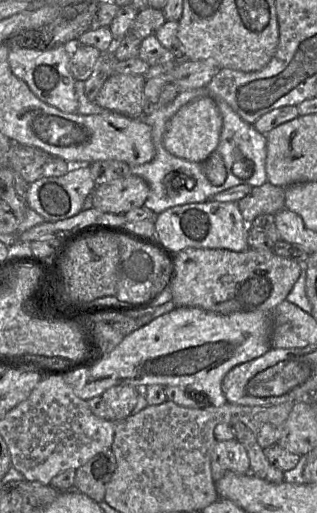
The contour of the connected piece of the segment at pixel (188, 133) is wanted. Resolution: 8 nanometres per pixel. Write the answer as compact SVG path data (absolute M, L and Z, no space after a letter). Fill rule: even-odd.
M206 94L182 105L167 122L163 146L172 155L191 162L205 161L217 149L222 116L216 100Z

